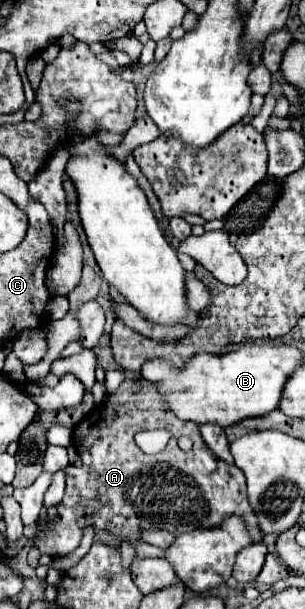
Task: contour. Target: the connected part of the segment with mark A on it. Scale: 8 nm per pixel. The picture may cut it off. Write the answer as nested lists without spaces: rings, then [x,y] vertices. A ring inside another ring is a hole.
[[[144,377],[126,379],[116,393],[106,395],[104,403],[94,407],[94,411],[86,417],[86,421],[74,427],[74,447],[82,459],[82,467],[66,469],[66,493],[64,499],[56,505],[56,515],[44,513],[42,519],[38,521],[38,531],[48,529],[46,535],[40,537],[40,541],[34,541],[34,547],[42,555],[56,557],[72,553],[82,541],[84,527],[94,527],[94,531],[110,531],[118,539],[132,541],[140,539],[140,533],[148,529],[164,529],[172,535],[178,535],[186,533],[186,527],[204,527],[204,521],[222,523],[222,519],[232,513],[236,513],[246,521],[254,539],[260,539],[260,531],[256,529],[258,519],[246,497],[244,473],[236,465],[226,465],[224,461],[220,461],[206,447],[196,423],[180,421],[178,417],[172,417],[172,413],[164,411],[158,389]],[[142,429],[166,429],[168,433],[172,433],[166,449],[160,451],[158,455],[142,453],[134,443],[134,433]],[[184,435],[194,441],[190,451],[182,451],[178,447],[178,439]]]

